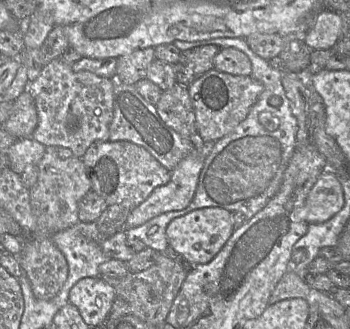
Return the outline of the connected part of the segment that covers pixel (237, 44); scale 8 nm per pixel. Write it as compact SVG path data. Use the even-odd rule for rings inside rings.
M213 38L208 40L186 42L176 40L173 44L181 51L205 45L216 45L220 49L236 48L245 53L252 65L251 77L264 86L264 90L251 107L247 117L228 135L214 142L207 155L199 175L199 181L193 200L183 210L166 212L147 221L141 226L128 229L127 239L140 239L148 248L164 253L168 247L166 229L175 218L207 207L219 207L232 212L241 212L248 221L262 210L269 200L278 192L284 172L296 148L297 120L290 108L290 101L283 88L280 71L275 70L269 62L256 55L243 38ZM278 96L281 104L272 107L269 98ZM269 112L279 119L279 126L274 131L266 130L259 122L259 114Z

